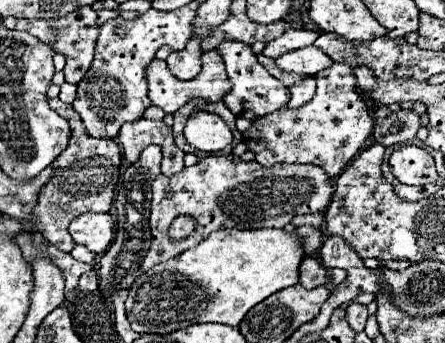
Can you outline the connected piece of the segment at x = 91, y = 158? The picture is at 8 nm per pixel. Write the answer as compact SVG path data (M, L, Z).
M48 100L50 108L56 110L62 118L70 122L72 138L68 148L54 160L54 176L40 190L38 204L34 206L32 218L36 222L34 228L42 232L42 236L52 242L56 248L70 252L74 248L74 240L68 234L68 224L84 214L84 212L110 212L114 202L114 190L120 174L120 148L114 140L96 140L92 138L72 104L64 104L62 100Z

